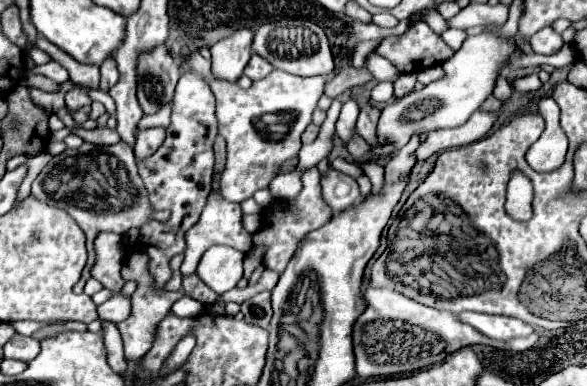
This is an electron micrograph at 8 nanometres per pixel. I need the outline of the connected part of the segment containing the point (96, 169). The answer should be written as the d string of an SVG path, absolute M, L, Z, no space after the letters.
M119 142L113 146L83 144L77 150L65 150L63 154L53 156L51 162L41 170L41 174L33 182L31 194L49 206L59 206L67 210L67 214L77 222L77 226L87 236L89 260L79 282L73 288L75 292L83 292L83 286L91 276L89 270L95 262L93 240L101 230L127 234L131 228L137 228L149 218L153 218L151 204L147 200L143 182L137 174L135 162L137 160L135 160L133 148L129 148L125 142Z

